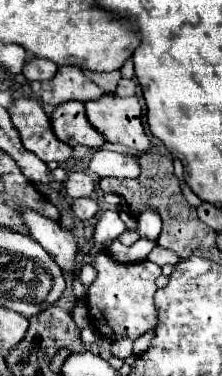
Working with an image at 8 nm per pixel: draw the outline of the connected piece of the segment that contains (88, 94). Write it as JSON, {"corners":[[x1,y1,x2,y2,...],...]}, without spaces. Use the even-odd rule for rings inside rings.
{"corners":[[59,66,55,78,47,82,31,82,31,90,41,102,51,106,59,106,69,100,97,100,103,94,101,88,77,66]]}

